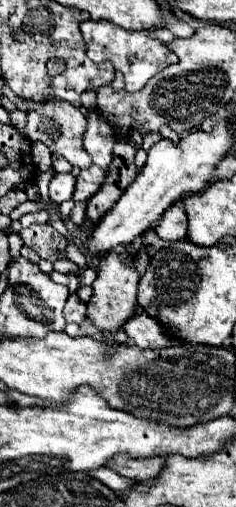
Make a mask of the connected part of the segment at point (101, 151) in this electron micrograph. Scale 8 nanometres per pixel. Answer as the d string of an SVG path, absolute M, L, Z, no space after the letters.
M94 109L86 117L86 131L84 131L84 149L92 157L92 163L106 169L113 159L113 146L116 137L112 125L106 117Z

